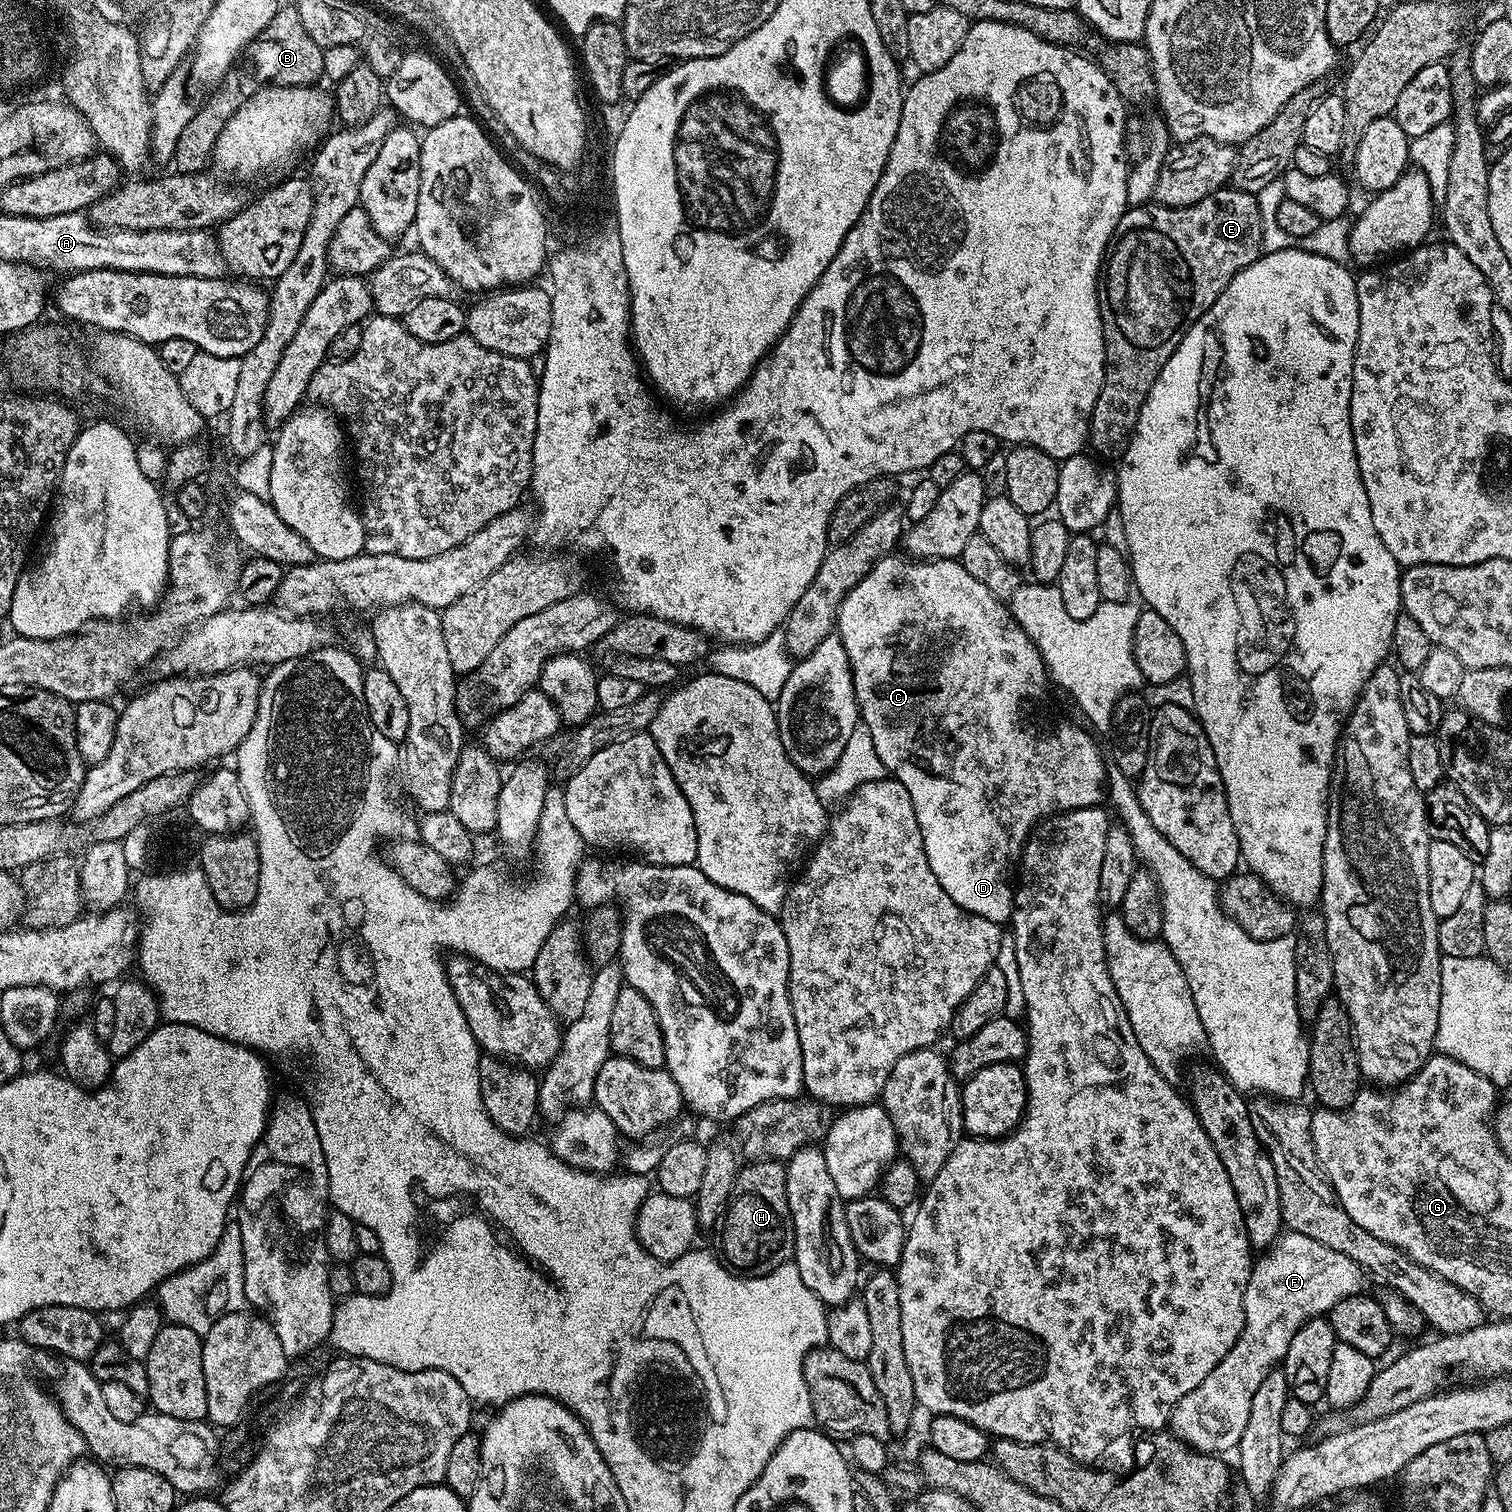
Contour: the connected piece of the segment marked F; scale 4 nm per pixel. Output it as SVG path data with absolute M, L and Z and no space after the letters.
M1281 1231L1276 1241L1263 1249L1255 1257L1252 1273L1244 1288L1244 1329L1238 1334L1238 1342L1230 1346L1230 1354L1202 1378L1202 1382L1186 1398L1179 1400L1172 1408L1170 1431L1173 1436L1183 1440L1189 1448L1197 1452L1224 1452L1236 1450L1239 1440L1245 1431L1249 1419L1250 1405L1258 1386L1271 1371L1278 1368L1283 1361L1286 1350L1290 1346L1290 1338L1303 1326L1305 1320L1323 1317L1331 1308L1338 1306L1348 1296L1358 1296L1365 1291L1366 1273L1359 1264L1355 1264L1346 1254L1338 1254L1338 1250L1330 1250L1330 1246L1322 1246L1322 1242L1314 1242L1314 1238L1306 1238L1306 1234Z

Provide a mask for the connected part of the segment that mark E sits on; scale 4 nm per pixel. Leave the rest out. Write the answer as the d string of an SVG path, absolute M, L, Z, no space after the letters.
M1231 186L1219 188L1214 194L1202 198L1202 202L1194 202L1190 206L1168 208L1165 204L1149 202L1136 207L1129 207L1128 211L1122 214L1122 218L1112 235L1112 241L1108 243L1106 267L1102 272L1100 317L1102 318L1102 334L1104 335L1104 381L1102 382L1102 390L1098 394L1098 402L1094 402L1092 417L1088 419L1088 444L1097 457L1108 462L1116 462L1124 455L1132 440L1132 432L1136 429L1136 423L1140 417L1142 406L1148 397L1150 386L1154 386L1158 374L1162 374L1162 366L1166 366L1170 354L1174 354L1174 350L1178 350L1178 346L1184 335L1190 330L1190 326L1194 326L1194 322L1198 322L1198 318L1202 318L1202 314L1206 314L1206 310L1210 310L1210 306L1214 306L1214 302L1222 294L1222 290L1226 290L1228 283L1242 269L1253 264L1262 255L1263 221L1264 216L1260 213L1259 199L1253 193L1243 192Z

